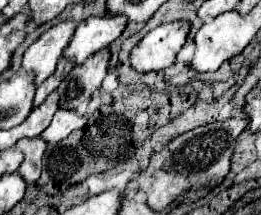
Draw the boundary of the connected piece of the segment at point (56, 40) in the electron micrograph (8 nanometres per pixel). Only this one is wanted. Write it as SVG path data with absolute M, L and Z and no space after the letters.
M62 20L54 24L50 30L46 30L24 54L22 68L26 72L36 72L36 86L42 84L56 68L58 60L62 58L64 48L68 46L68 40L72 38L76 30L74 20Z

